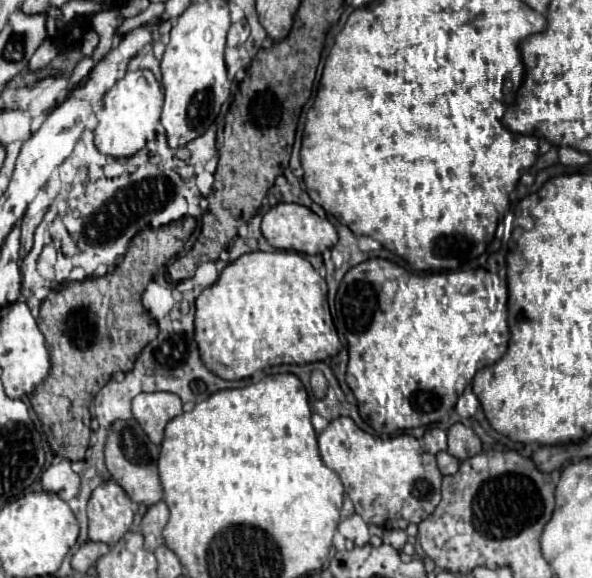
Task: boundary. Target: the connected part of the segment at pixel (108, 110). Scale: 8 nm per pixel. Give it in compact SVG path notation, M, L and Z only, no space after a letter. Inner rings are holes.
M127 70L127 74L115 82L115 86L103 96L101 108L97 112L99 126L95 130L95 146L101 154L113 158L125 158L139 152L147 134L159 124L163 108L163 92L151 70Z

